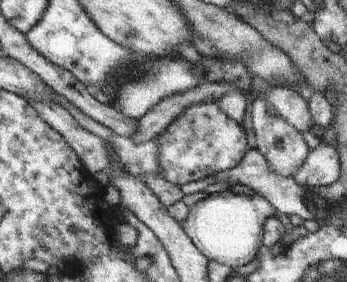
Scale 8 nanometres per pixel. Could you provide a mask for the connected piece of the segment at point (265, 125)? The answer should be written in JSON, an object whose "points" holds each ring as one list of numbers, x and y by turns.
{"points":[[255,97,250,105,250,121,252,121,254,139,256,139,255,149,262,154,268,167,280,177,294,177,300,165,304,163,304,159,308,157,309,150,300,133,288,125,280,115,276,115,276,111,260,97]]}

